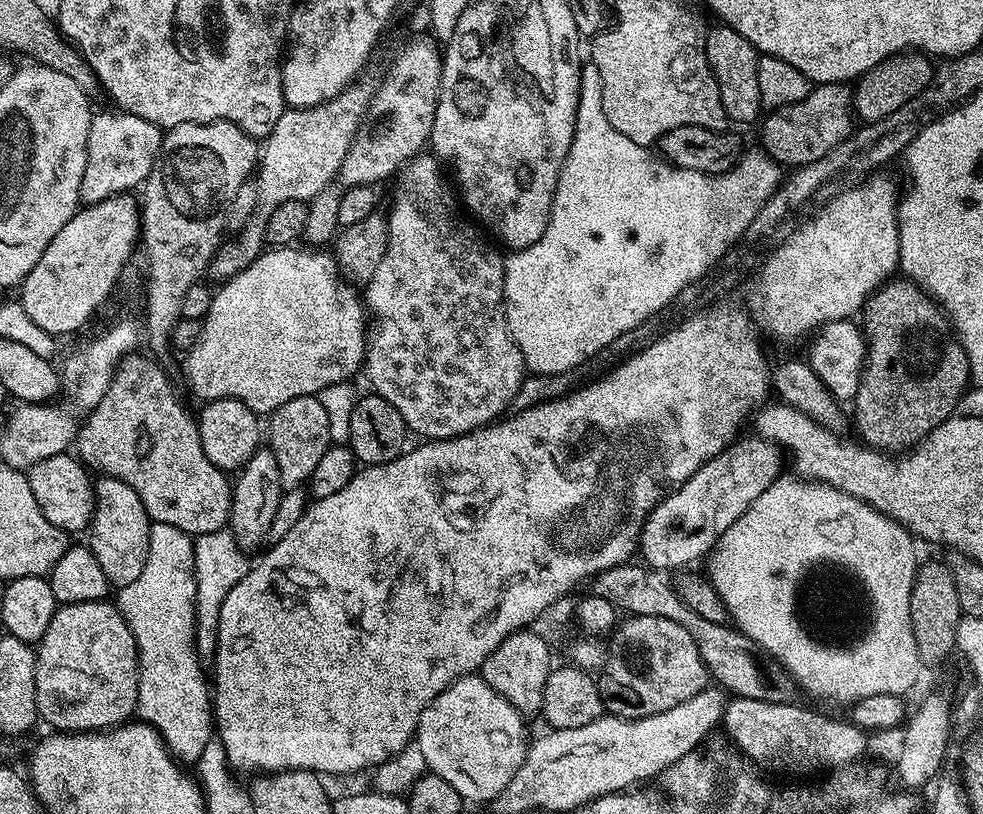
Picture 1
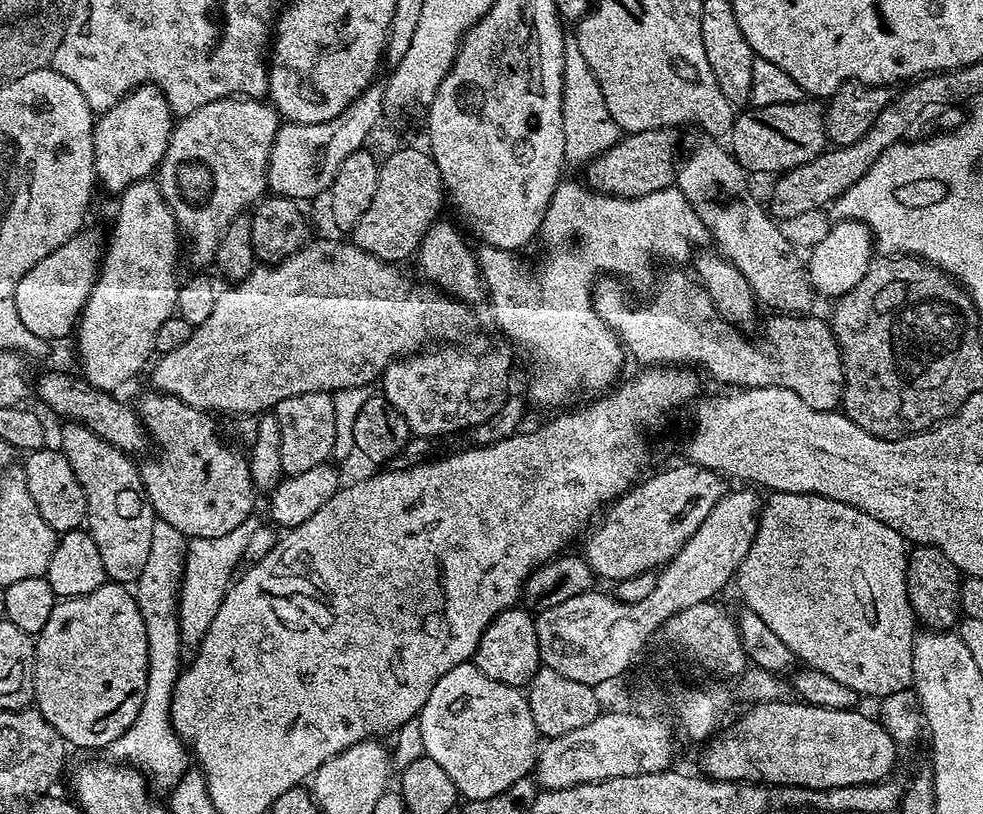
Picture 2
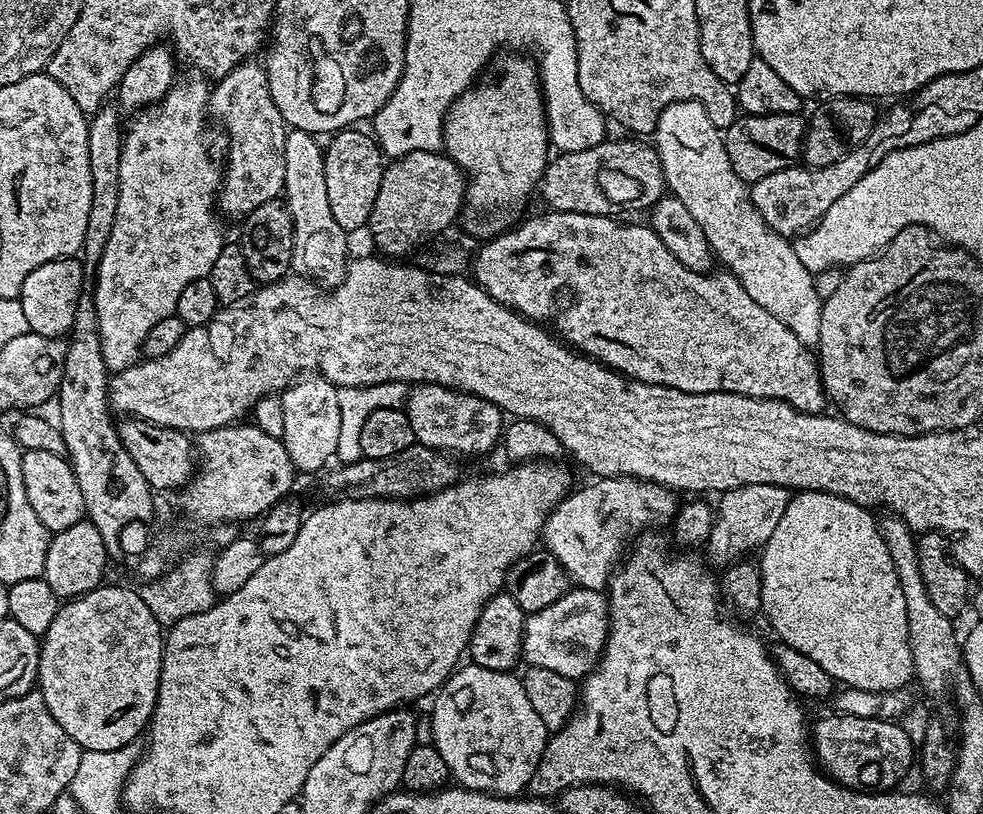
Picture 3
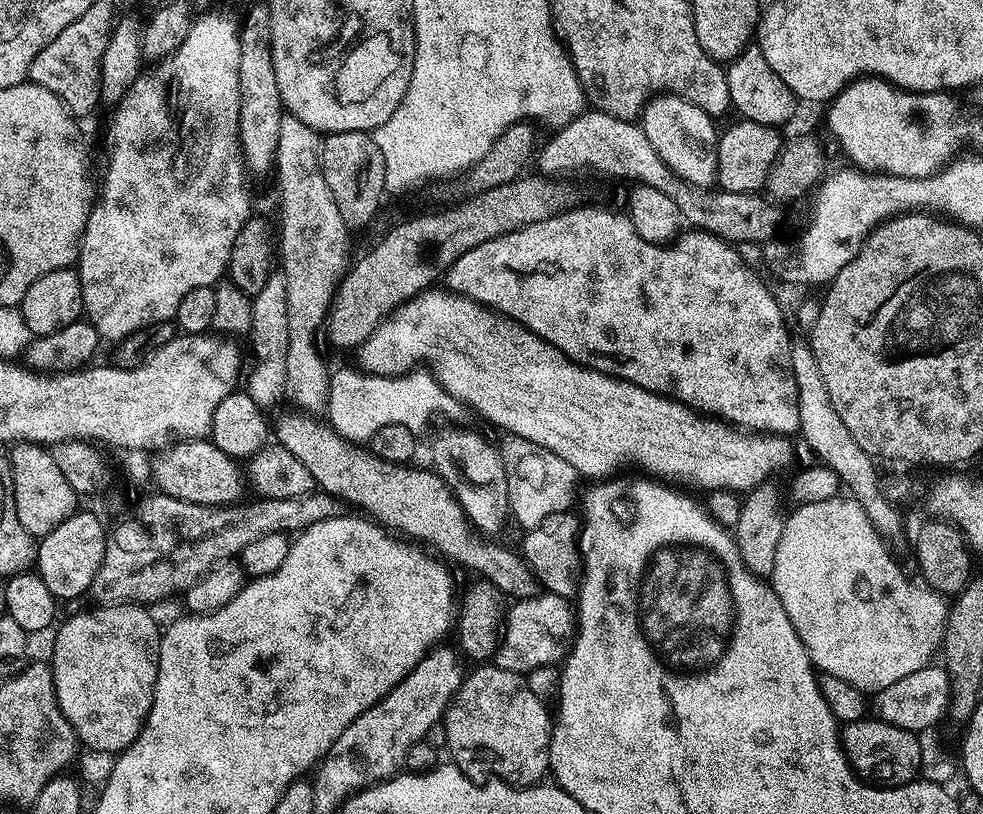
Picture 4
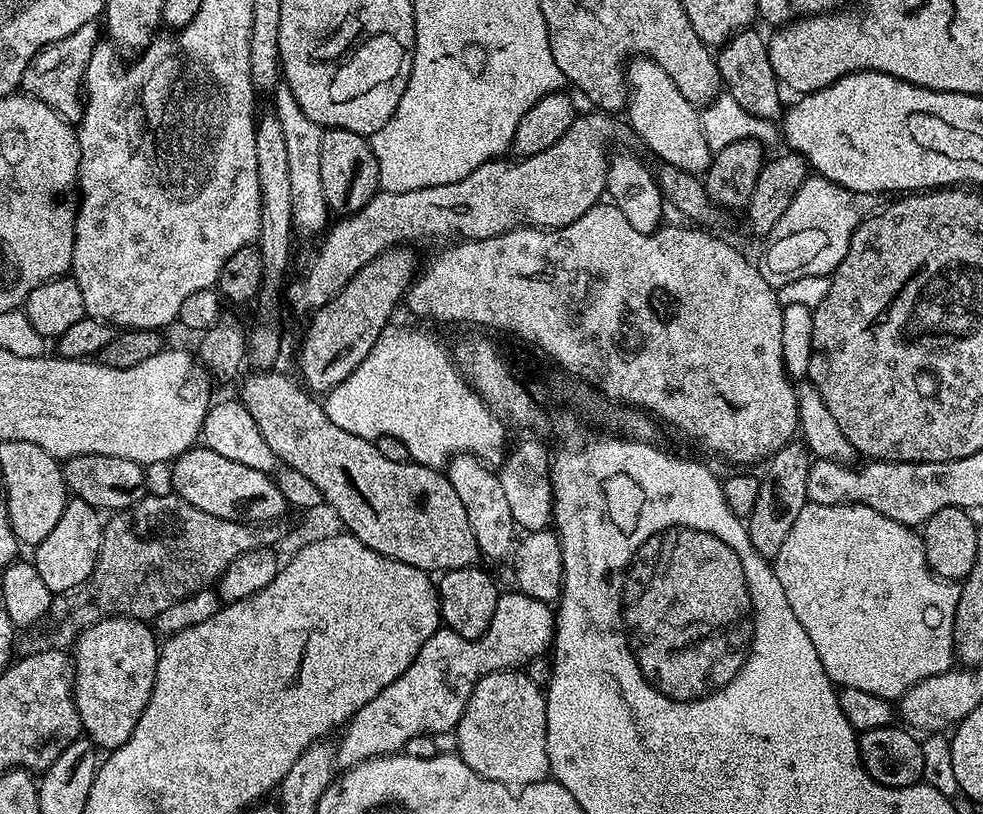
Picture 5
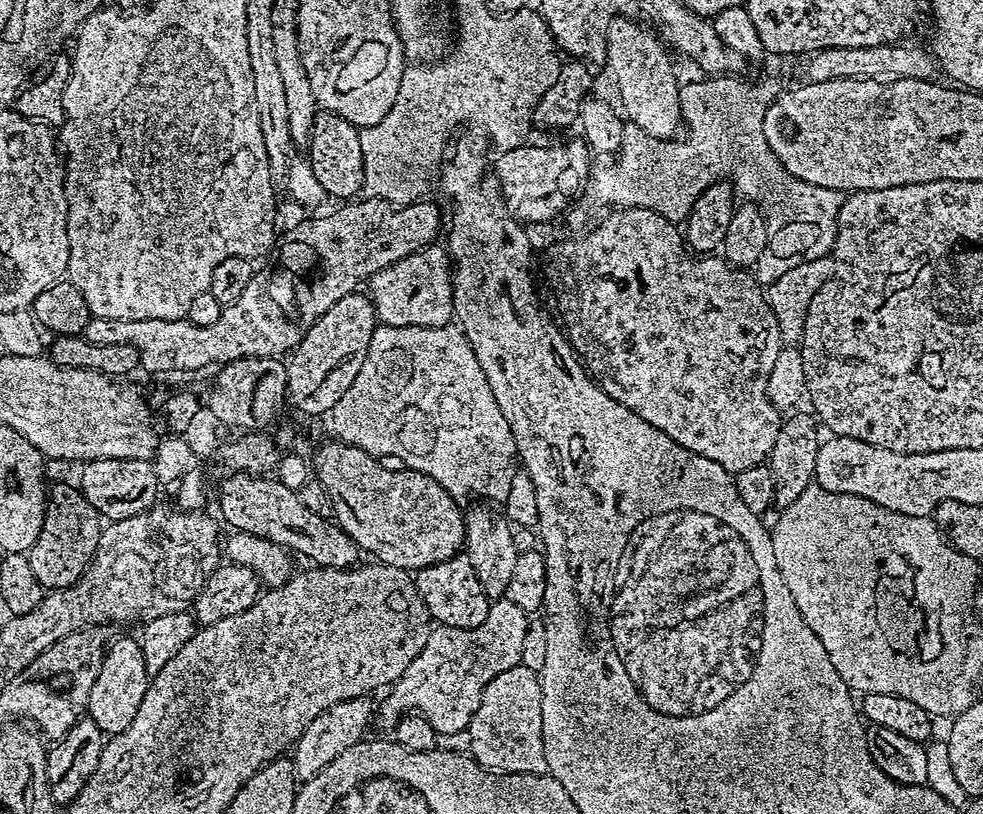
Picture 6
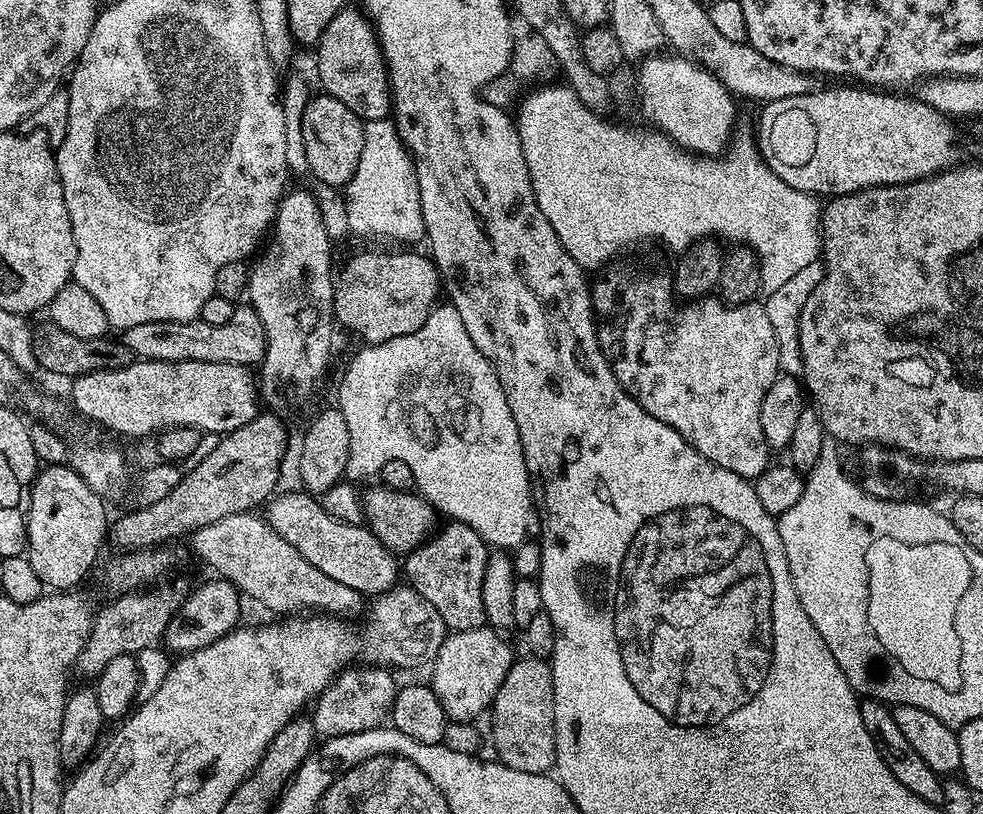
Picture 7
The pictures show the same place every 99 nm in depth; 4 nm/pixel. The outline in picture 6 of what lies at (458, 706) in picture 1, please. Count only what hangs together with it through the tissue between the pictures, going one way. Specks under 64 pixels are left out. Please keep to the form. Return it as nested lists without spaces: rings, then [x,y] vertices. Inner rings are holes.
[[[520,663],[510,670],[502,670],[490,686],[482,694],[482,702],[478,702],[472,714],[468,731],[472,736],[470,755],[477,764],[494,772],[517,772],[518,774],[534,774],[543,776],[548,772],[546,750],[544,749],[542,726],[542,686],[540,674]]]

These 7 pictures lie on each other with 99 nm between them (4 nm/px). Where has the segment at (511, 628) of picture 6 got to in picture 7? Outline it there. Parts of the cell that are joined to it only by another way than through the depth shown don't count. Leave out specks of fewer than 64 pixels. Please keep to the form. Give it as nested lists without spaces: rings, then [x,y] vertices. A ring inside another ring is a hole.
[[[487,626],[461,632],[449,631],[445,635],[436,659],[430,664],[430,686],[438,702],[442,702],[442,710],[449,721],[472,722],[477,719],[475,716],[480,716],[483,712],[485,715],[491,709],[492,699],[498,694],[498,686],[502,686],[510,666],[514,663],[512,648],[504,640],[507,639],[495,628]]]

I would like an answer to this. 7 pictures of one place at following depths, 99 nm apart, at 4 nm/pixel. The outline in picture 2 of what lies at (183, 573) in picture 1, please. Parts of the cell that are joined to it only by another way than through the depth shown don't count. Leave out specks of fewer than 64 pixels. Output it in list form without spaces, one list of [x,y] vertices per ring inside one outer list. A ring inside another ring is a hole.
[[[159,518],[154,522],[154,535],[150,538],[150,555],[146,557],[146,567],[134,585],[136,605],[142,614],[142,622],[146,622],[146,636],[150,646],[146,698],[130,730],[126,730],[122,738],[118,738],[106,749],[107,755],[113,761],[139,768],[155,787],[157,784],[158,787],[164,788],[163,790],[171,790],[174,786],[178,786],[178,782],[187,774],[190,767],[190,749],[172,726],[172,695],[182,671],[180,584],[183,582],[189,541],[189,537],[174,530],[170,522],[162,522]]]

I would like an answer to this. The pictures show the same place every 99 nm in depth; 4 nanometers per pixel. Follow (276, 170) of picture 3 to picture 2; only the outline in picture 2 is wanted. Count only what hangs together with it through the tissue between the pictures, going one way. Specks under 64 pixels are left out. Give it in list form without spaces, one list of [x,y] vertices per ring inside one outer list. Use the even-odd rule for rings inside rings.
[[[234,96],[210,102],[175,121],[166,154],[158,169],[158,183],[162,198],[180,225],[181,233],[187,243],[188,240],[192,243],[194,263],[211,265],[216,259],[218,242],[226,226],[230,226],[233,218],[251,209],[265,195],[268,188],[268,159],[281,123],[282,117],[271,103],[260,98]]]

